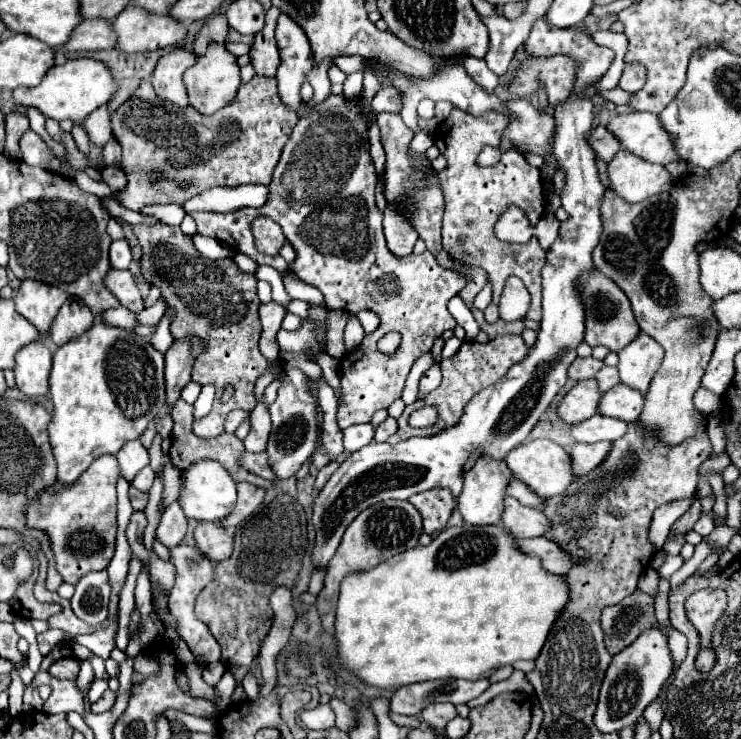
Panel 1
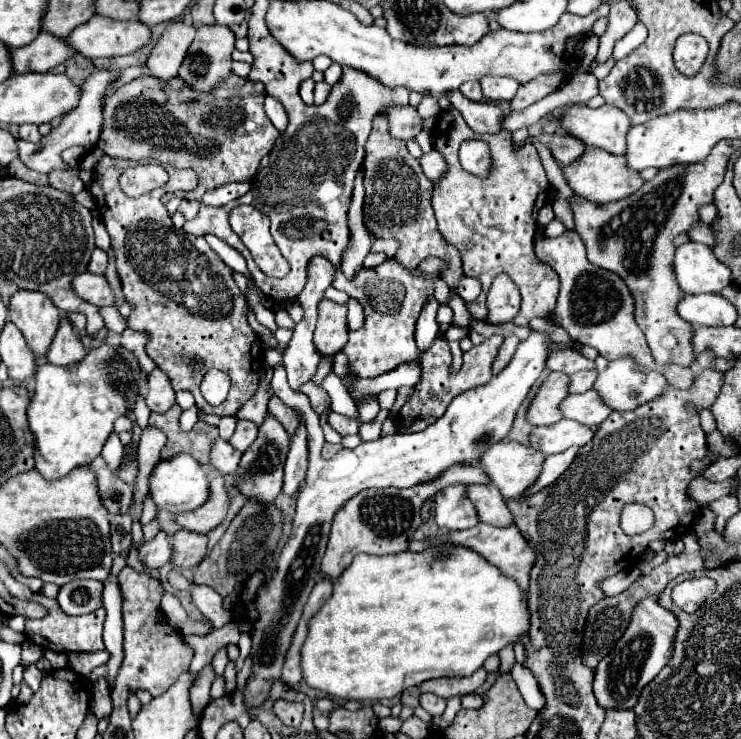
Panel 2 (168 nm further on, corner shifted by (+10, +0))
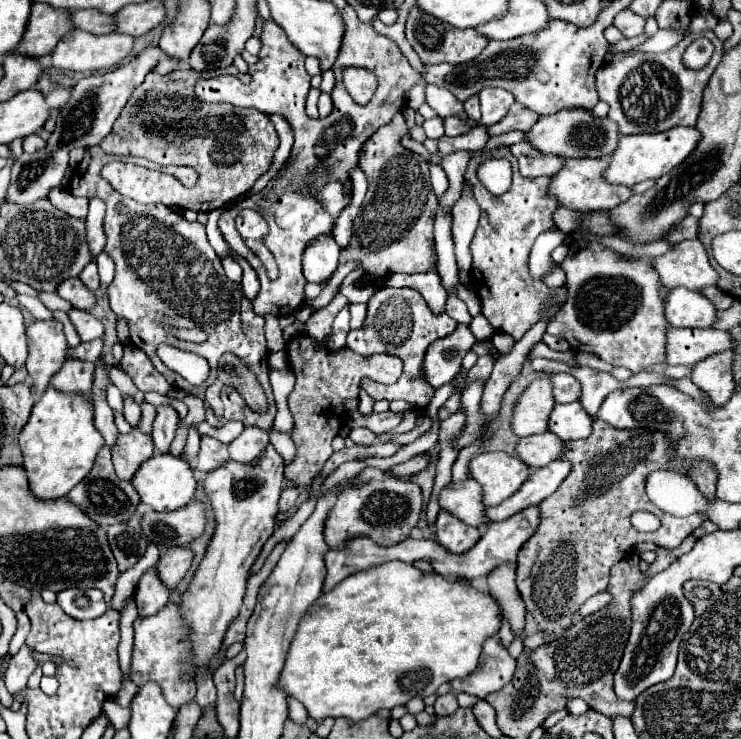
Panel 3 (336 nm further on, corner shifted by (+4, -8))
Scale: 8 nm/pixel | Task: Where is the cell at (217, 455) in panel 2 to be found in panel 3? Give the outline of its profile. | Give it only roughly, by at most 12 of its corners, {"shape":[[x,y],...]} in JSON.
{"shape":[[201,438],[197,470],[207,474],[229,460],[227,444]]}

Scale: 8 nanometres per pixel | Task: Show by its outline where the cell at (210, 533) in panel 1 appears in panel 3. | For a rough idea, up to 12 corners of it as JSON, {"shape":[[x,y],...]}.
{"shape":[[169,548],[155,570],[173,590],[189,570],[191,548]]}

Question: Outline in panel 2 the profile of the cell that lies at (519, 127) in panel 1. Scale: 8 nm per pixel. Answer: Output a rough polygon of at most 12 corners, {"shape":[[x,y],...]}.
{"shape":[[459,90],[447,98],[471,130],[497,134],[503,110],[489,100],[469,100]]}

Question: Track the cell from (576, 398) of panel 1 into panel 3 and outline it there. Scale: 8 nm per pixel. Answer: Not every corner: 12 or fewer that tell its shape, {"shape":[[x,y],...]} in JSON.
{"shape":[[549,378],[533,380],[513,408],[519,438],[547,432],[555,400]]}

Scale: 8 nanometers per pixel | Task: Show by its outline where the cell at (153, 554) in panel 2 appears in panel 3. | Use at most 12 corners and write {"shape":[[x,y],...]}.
{"shape":[[147,570],[135,590],[139,616],[153,616],[169,602],[169,590]]}

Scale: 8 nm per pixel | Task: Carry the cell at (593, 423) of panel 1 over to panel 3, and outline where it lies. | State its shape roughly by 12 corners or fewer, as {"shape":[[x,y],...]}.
{"shape":[[551,432],[521,438],[517,456],[527,466],[557,460],[563,440]]}

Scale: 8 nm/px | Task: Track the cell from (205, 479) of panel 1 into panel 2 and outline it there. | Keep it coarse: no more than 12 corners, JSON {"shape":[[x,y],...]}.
{"shape":[[189,454],[161,460],[151,496],[173,514],[209,498],[207,474]]}

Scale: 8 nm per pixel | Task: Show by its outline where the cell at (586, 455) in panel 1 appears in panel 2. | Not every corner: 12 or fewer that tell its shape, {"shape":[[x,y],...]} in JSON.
{"shape":[[579,448],[547,456],[539,480],[525,494],[533,494],[569,468]]}

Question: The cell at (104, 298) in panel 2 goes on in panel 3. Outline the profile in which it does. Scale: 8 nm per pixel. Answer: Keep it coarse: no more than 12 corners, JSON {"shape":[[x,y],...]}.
{"shape":[[79,278],[63,280],[57,294],[73,308],[87,310],[95,296]]}

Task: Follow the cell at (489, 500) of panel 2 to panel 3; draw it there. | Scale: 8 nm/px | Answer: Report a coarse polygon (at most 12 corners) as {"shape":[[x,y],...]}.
{"shape":[[471,478],[447,484],[441,510],[469,526],[489,524],[481,486]]}

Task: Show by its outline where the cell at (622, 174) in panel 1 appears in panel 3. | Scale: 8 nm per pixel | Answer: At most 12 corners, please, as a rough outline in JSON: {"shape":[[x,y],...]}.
{"shape":[[571,158],[547,194],[573,212],[611,210],[633,192],[603,180],[607,158]]}

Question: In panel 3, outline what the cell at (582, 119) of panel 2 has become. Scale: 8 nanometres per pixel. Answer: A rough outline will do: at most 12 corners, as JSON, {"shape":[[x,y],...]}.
{"shape":[[583,108],[539,116],[525,142],[561,158],[605,158],[617,124]]}

